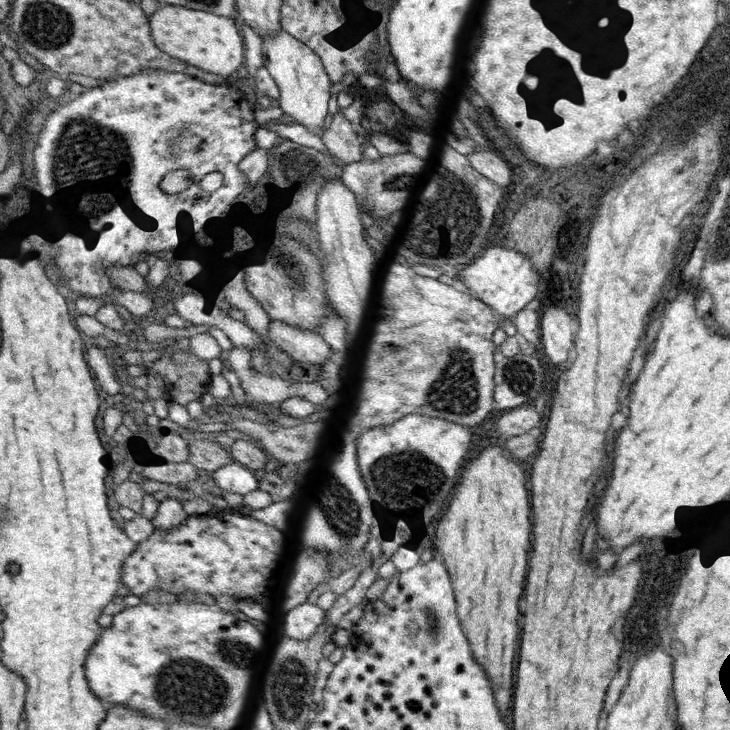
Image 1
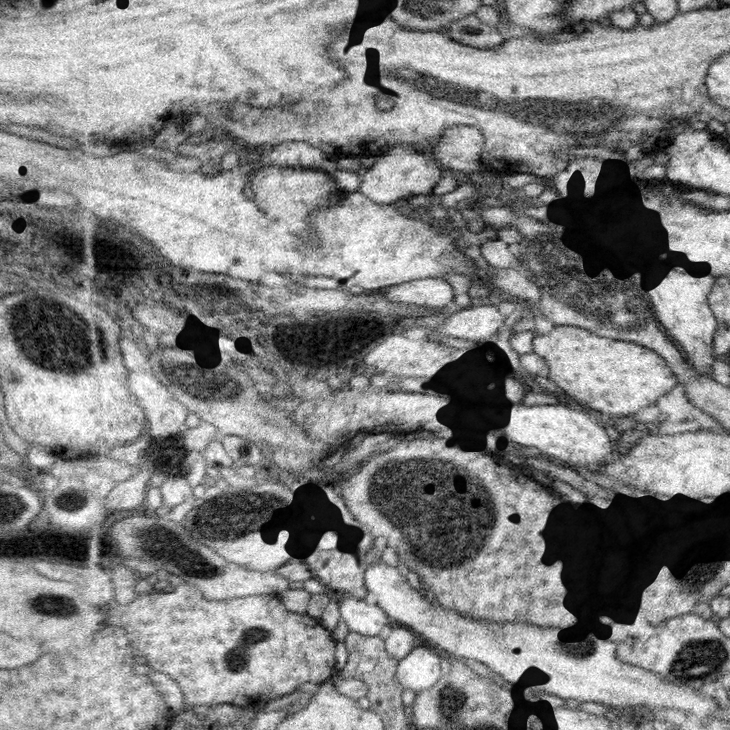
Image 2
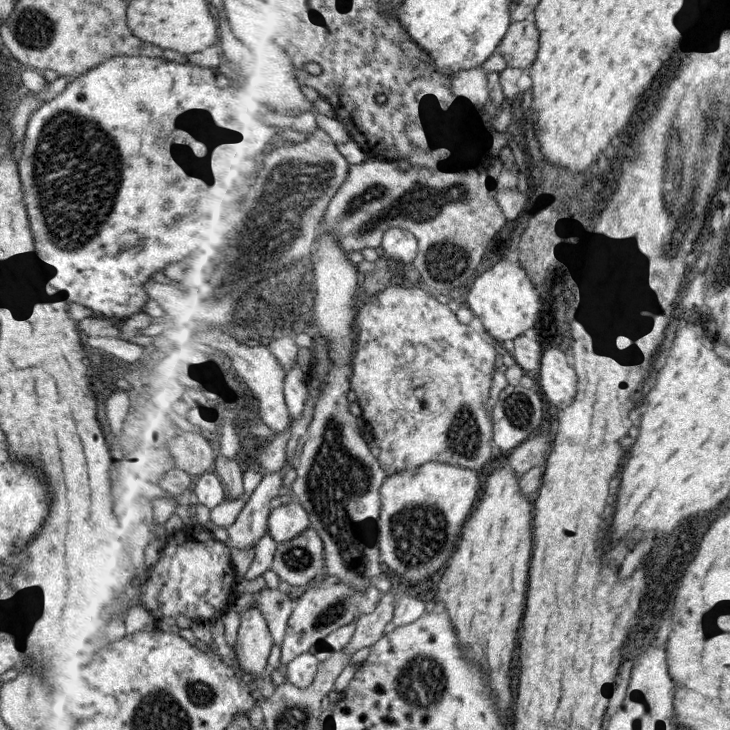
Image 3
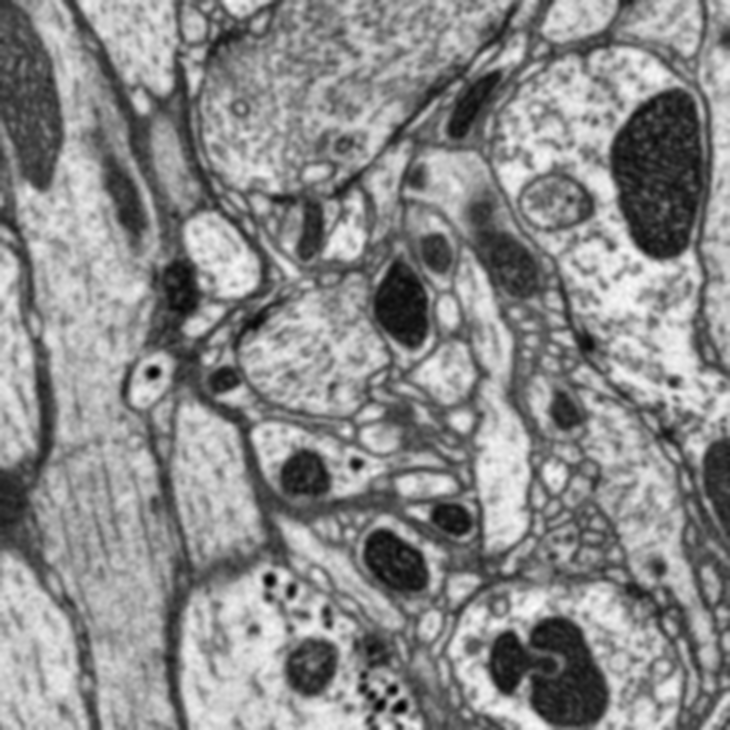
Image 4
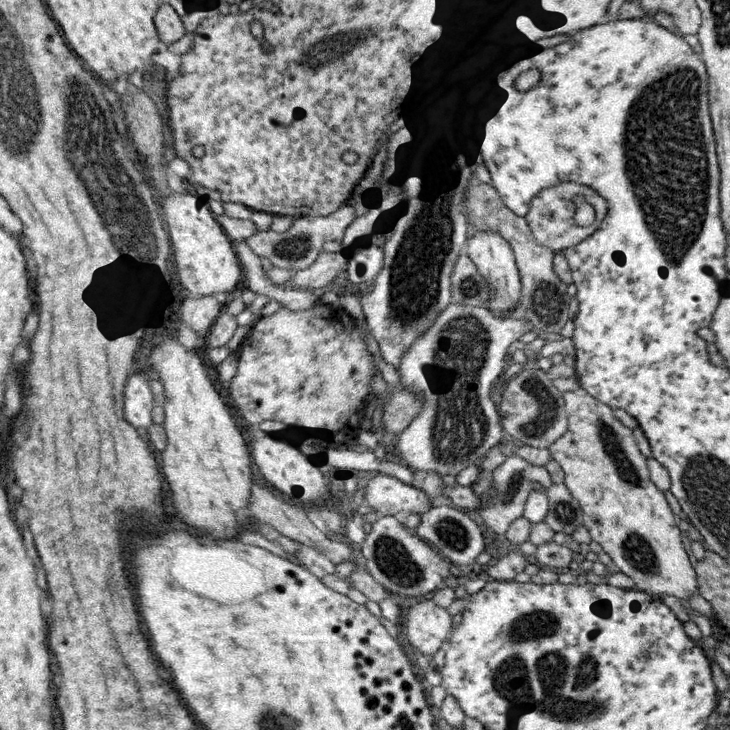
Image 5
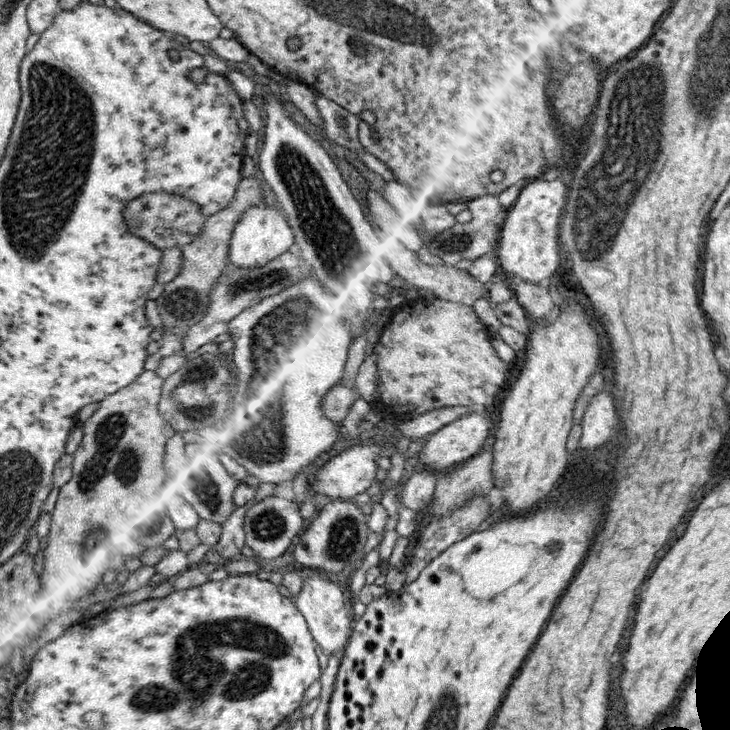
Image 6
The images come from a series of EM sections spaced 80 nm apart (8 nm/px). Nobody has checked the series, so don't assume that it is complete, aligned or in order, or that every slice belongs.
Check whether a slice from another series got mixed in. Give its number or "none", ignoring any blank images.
2

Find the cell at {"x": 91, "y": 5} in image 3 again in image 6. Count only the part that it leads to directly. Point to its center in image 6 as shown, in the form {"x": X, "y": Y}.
{"x": 45, "y": 8}

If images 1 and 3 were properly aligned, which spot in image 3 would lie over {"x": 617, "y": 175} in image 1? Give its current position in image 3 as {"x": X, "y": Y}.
{"x": 612, "y": 208}

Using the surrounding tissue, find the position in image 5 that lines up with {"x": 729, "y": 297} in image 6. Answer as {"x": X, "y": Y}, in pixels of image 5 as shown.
{"x": 4, "y": 299}

